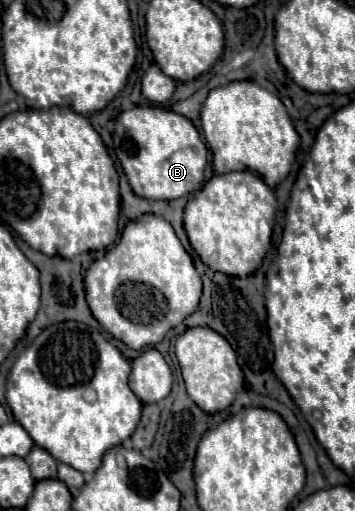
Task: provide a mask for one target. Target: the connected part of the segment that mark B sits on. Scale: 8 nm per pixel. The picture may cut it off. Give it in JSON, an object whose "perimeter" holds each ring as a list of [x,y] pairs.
{"perimeter":[[[133,107],[115,119],[115,155],[135,195],[145,199],[177,199],[201,187],[207,147],[197,129],[183,115],[161,107]]]}

